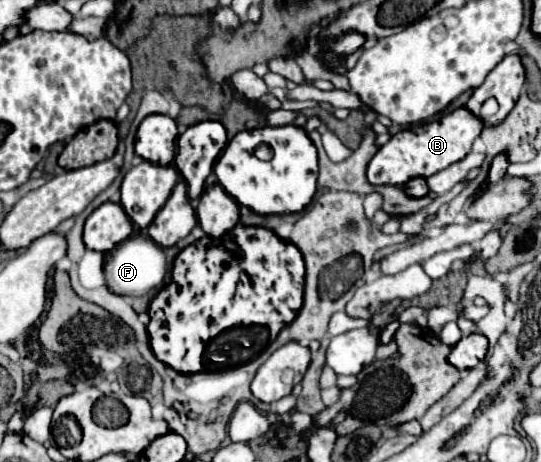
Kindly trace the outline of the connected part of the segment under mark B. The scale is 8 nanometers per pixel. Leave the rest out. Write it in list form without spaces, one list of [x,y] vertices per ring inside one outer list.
[[[456,109],[450,115],[444,115],[442,119],[422,125],[422,127],[414,127],[408,131],[400,131],[396,135],[390,137],[390,141],[378,149],[378,153],[372,157],[372,161],[368,163],[368,171],[366,177],[372,185],[392,185],[392,187],[400,187],[404,183],[408,183],[414,177],[430,177],[442,169],[446,169],[448,165],[464,159],[470,153],[472,141],[480,135],[482,131],[482,123],[480,119],[476,119],[468,109]]]

